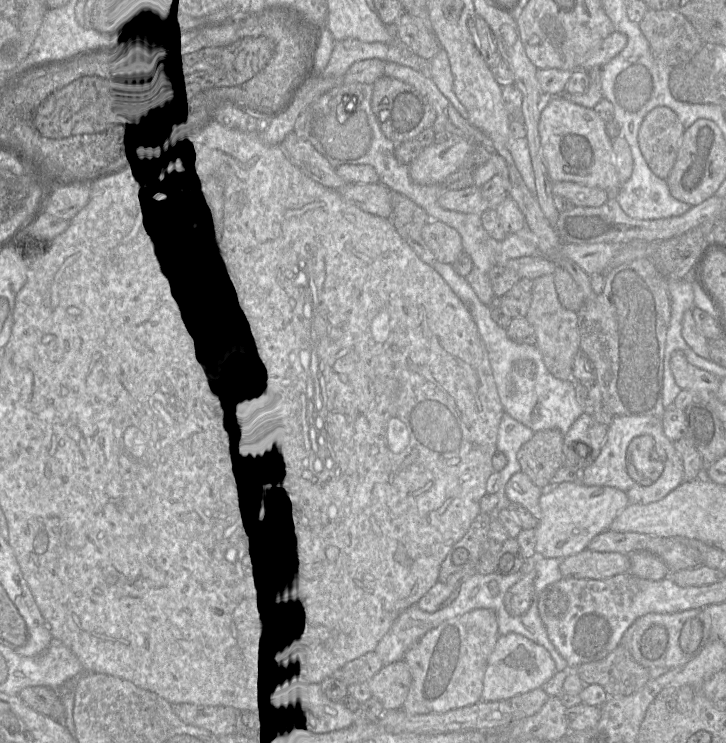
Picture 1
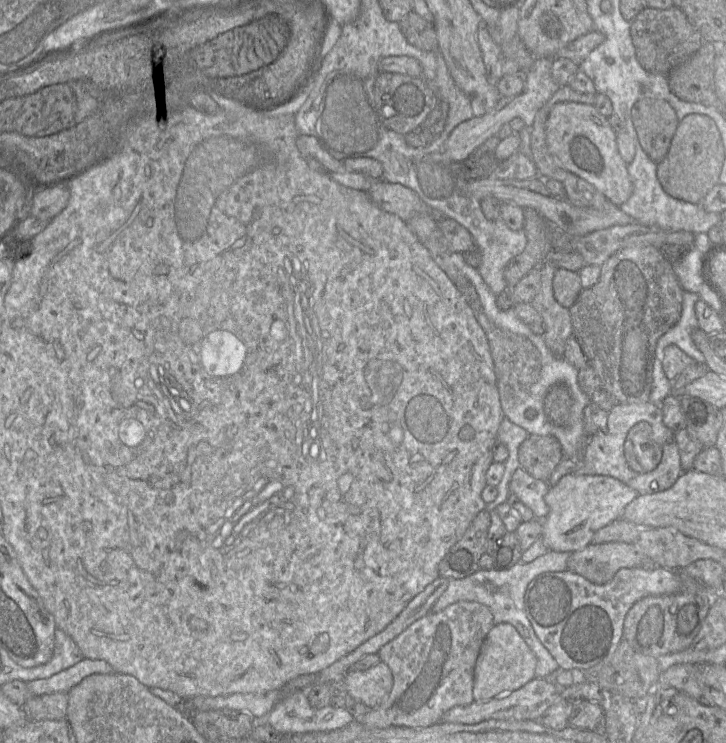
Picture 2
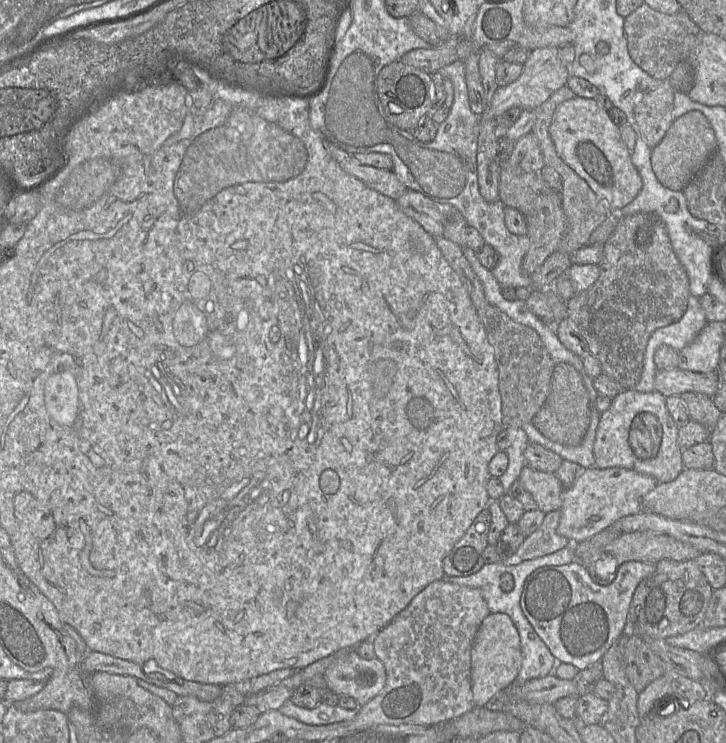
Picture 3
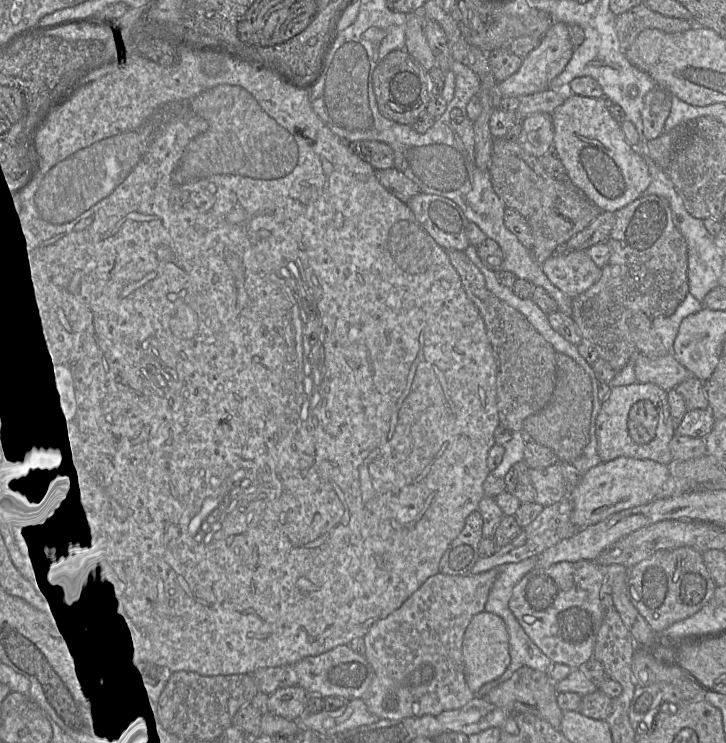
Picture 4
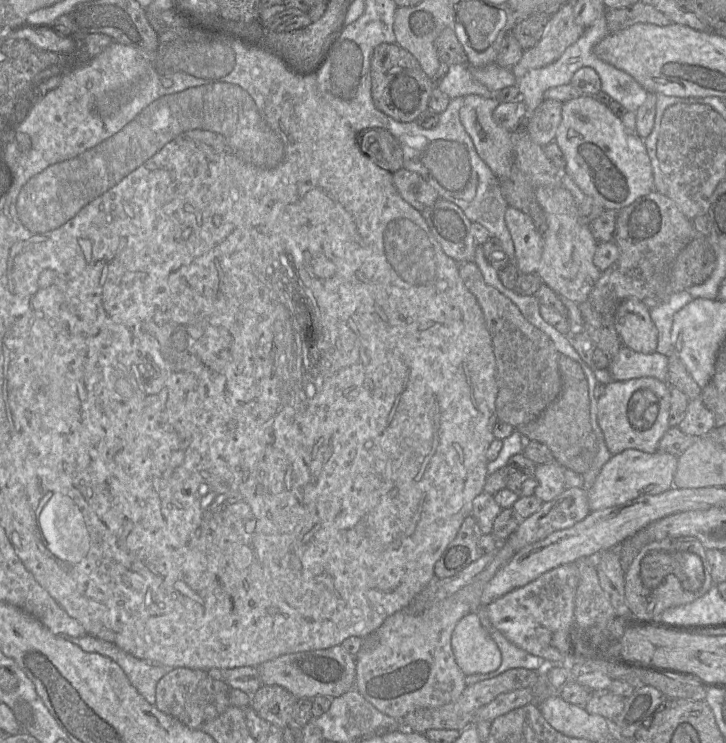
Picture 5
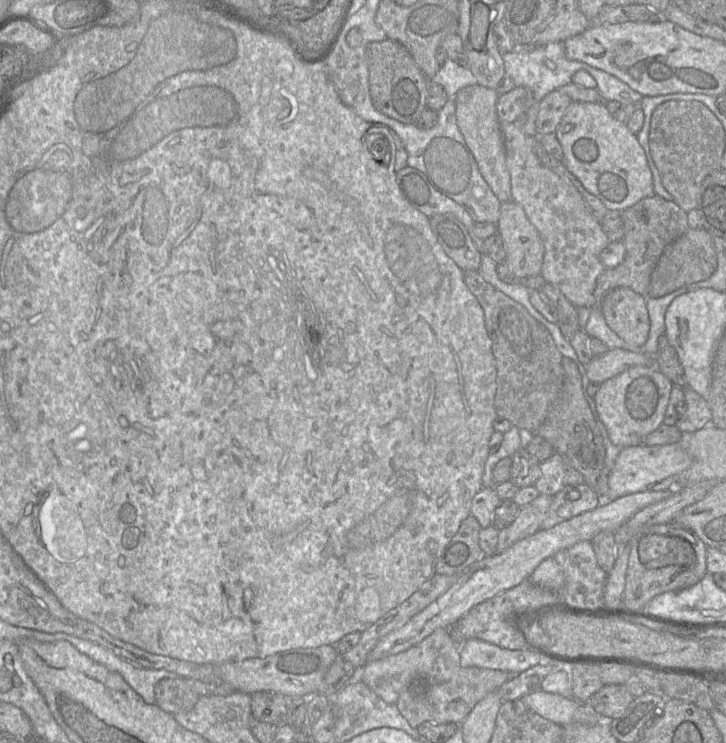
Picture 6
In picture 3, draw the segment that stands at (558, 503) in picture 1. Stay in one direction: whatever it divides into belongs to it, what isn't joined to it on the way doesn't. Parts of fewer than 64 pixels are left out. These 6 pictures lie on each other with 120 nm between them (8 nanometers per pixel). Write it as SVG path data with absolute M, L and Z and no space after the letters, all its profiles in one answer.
M590 467L581 470L571 487L561 494L561 518L557 533L571 543L583 542L602 530L611 527L615 521L642 511L643 497L658 482L651 476L620 467L599 469Z

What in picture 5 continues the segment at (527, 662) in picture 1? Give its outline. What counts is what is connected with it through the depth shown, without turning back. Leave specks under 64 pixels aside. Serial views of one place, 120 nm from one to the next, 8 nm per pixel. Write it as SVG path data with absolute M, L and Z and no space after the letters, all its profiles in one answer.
M477 612L465 615L451 636L452 651L464 675L483 674L501 664L501 652L482 626Z

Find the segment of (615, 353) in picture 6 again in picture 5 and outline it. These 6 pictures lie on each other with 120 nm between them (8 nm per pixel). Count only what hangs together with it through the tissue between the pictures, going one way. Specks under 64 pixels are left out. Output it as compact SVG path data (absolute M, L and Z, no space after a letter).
M622 345L608 366L614 381L626 381L634 378L653 377L667 381L668 356L657 352L642 354Z

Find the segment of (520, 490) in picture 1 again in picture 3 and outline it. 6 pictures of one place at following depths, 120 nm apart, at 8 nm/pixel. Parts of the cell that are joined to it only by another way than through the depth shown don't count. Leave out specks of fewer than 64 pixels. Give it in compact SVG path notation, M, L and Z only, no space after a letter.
M525 465L518 480L532 495L538 510L545 514L560 510L564 488L555 474L537 471Z

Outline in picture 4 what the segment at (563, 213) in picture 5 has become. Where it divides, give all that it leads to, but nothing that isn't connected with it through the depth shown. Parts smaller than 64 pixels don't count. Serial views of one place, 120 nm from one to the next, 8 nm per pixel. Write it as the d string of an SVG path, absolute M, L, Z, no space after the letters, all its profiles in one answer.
M586 250L557 252L542 264L542 270L549 281L571 299L588 290L601 276L601 268L592 261Z

